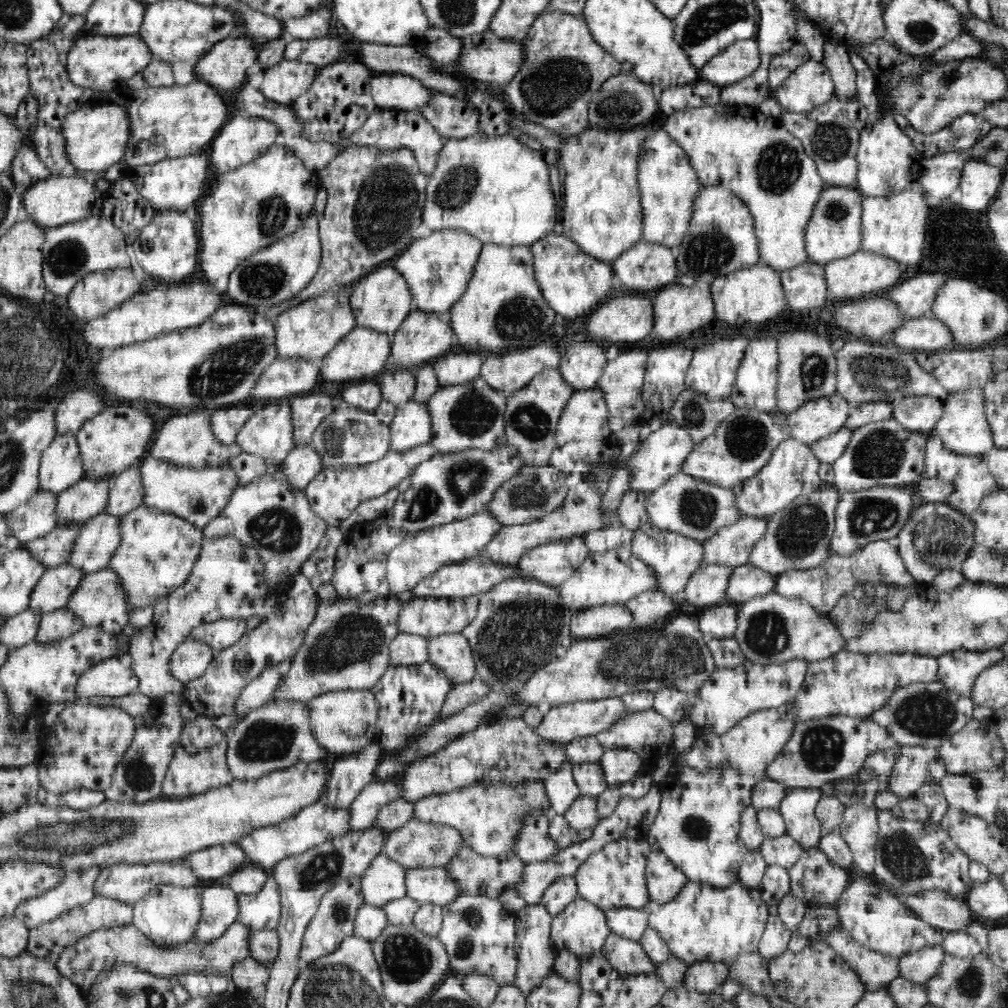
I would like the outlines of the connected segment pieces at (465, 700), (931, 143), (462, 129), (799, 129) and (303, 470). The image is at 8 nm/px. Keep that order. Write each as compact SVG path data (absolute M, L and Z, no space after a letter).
M476 677L471 682L454 686L453 690L446 695L440 712L441 718L446 719L452 716L452 712L464 710L491 691L488 683L485 684L484 680L480 681Z
M966 113L955 118L949 126L934 133L918 133L902 115L895 115L897 124L912 140L921 160L945 153L966 152L978 140L982 140L992 125L979 113Z
M434 92L426 106L420 108L432 127L445 140L481 135L480 113L466 98Z
M833 95L827 103L810 112L783 111L778 120L788 132L800 140L808 157L815 161L818 173L826 181L827 186L858 190L857 151L860 134L866 128L866 118L867 110L858 101L857 96L842 100Z
M312 443L295 446L281 462L280 471L288 479L288 486L294 491L304 491L322 470L320 453L316 452Z

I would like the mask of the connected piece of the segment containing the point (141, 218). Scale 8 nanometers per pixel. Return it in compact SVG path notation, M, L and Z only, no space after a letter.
M129 175L112 182L111 188L105 195L101 215L110 219L123 232L127 244L133 244L140 236L142 229L152 222L156 210L154 210L152 204L142 199Z

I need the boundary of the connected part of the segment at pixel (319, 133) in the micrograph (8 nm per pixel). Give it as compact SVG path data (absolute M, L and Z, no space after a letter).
M359 59L356 62L336 62L322 66L313 84L290 107L302 119L303 138L310 142L338 144L361 128L377 104L371 95L369 80L374 73Z

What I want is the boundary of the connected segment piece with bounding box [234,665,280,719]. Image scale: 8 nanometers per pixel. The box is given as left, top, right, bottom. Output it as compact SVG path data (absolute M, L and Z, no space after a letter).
M278 665L265 669L253 682L246 684L240 691L239 698L235 700L235 712L240 713L242 719L250 711L264 706L270 702L274 690L280 684L280 671Z

